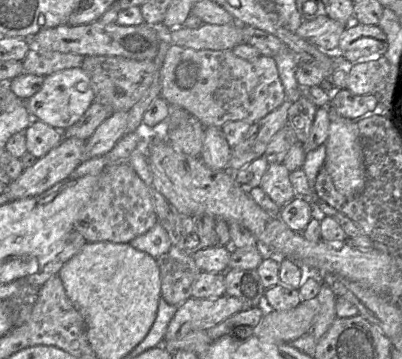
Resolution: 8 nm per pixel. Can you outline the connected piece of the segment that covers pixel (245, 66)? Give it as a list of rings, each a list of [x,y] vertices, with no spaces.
[[[171,44],[167,50],[164,61],[160,68],[161,95],[171,107],[181,107],[196,117],[204,127],[219,127],[230,121],[246,121],[250,124],[262,119],[268,113],[279,107],[285,100],[285,91],[279,77],[276,61],[273,57],[259,56],[255,60],[245,60],[233,54],[232,50],[194,50],[189,47],[182,47]]]

